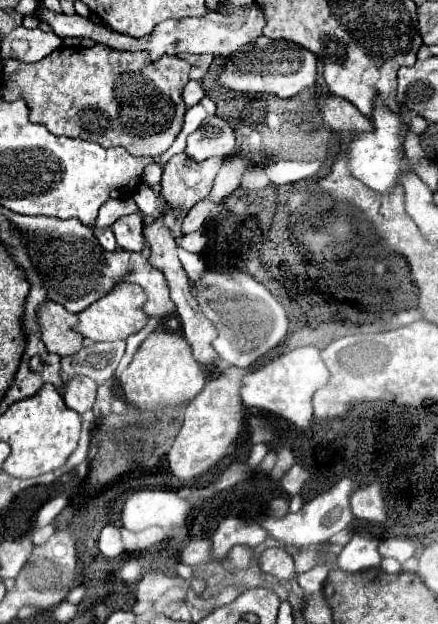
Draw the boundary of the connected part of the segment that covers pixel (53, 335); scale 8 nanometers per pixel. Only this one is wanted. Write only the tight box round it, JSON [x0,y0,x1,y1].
[40,301,84,357]

